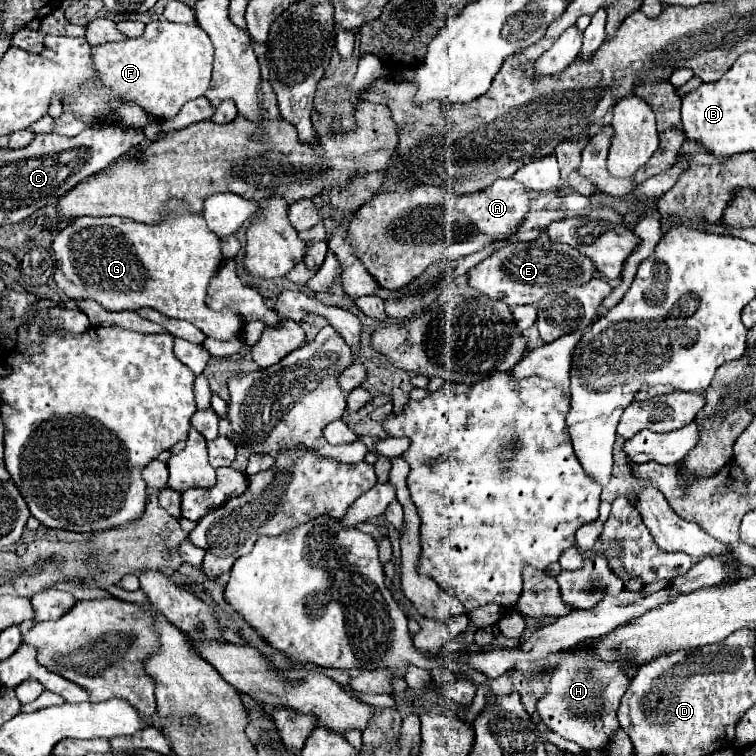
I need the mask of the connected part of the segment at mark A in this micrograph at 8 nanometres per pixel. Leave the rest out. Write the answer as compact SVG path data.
M514 178L496 180L490 188L478 190L474 194L456 194L442 186L422 184L408 192L382 192L360 206L356 212L358 216L354 216L354 220L350 222L350 232L346 240L354 244L356 256L362 260L362 264L380 288L400 290L436 262L460 260L492 246L494 242L508 242L508 238L516 232L528 212L530 198L526 194L526 188L522 188L522 184L518 184Z

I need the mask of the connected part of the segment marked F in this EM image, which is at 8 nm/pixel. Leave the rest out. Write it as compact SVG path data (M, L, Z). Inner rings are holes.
M154 20L140 38L108 42L92 48L94 68L122 102L134 102L158 118L176 116L186 100L204 96L212 76L212 44L196 24Z

